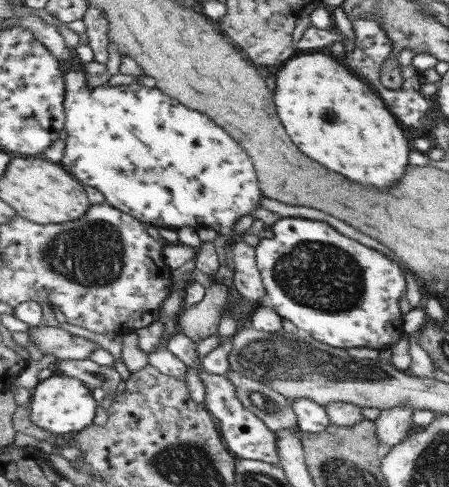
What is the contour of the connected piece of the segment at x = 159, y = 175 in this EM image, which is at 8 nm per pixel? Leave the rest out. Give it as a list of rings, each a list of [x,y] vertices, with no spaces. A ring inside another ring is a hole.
[[[71,65],[64,73],[66,86],[65,113],[66,125],[65,130],[68,138],[65,140],[64,157],[60,163],[71,172],[78,180],[86,186],[97,188],[106,197],[106,202],[121,211],[131,214],[139,218],[146,224],[155,227],[169,227],[178,229],[180,227],[193,227],[195,229],[210,227],[217,234],[235,235],[235,225],[243,217],[249,218],[249,213],[255,209],[261,209],[261,199],[264,195],[259,185],[259,177],[257,177],[256,165],[254,165],[252,155],[250,155],[244,147],[208,114],[201,113],[200,110],[191,109],[189,106],[183,105],[158,88],[149,89],[143,87],[138,82],[131,85],[103,85],[100,88],[89,89],[87,85],[87,72],[83,66]]]

